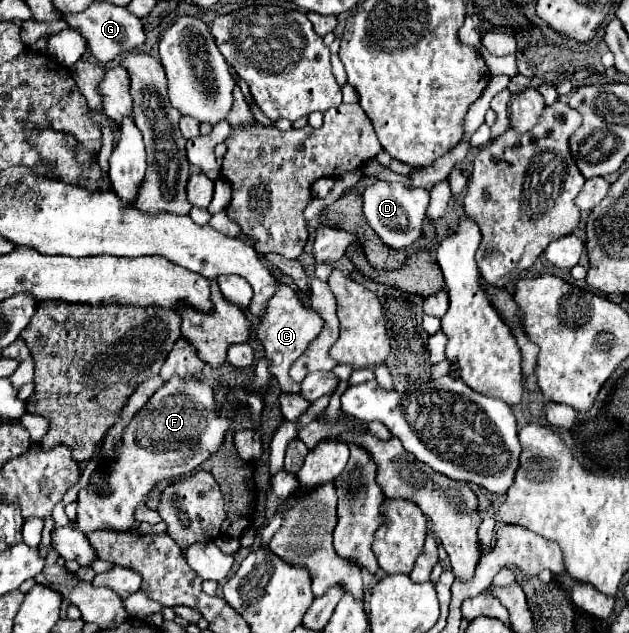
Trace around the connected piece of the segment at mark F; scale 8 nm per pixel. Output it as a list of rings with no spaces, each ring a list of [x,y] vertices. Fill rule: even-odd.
[[[181,377],[167,381],[131,419],[123,437],[123,445],[117,449],[113,461],[105,465],[111,491],[103,495],[93,495],[87,487],[79,491],[77,529],[85,537],[97,529],[131,529],[135,523],[135,507],[145,503],[147,493],[159,479],[171,479],[189,473],[219,449],[223,435],[233,425],[233,419],[229,415],[217,413],[215,407],[213,389],[207,383]]]

